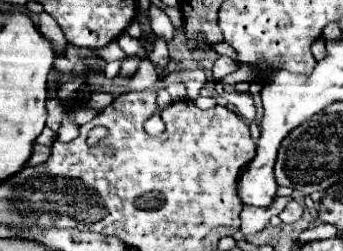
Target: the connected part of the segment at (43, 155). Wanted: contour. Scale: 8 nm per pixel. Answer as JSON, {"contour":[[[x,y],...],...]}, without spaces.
{"contour":[[[35,145],[35,151],[29,159],[29,165],[41,165],[41,161],[47,161],[51,155],[51,147],[45,147],[45,145]]]}

